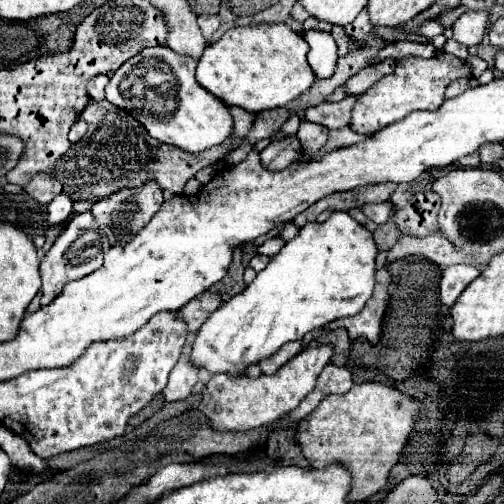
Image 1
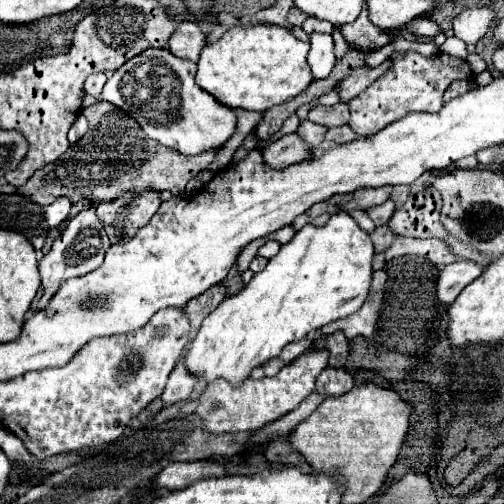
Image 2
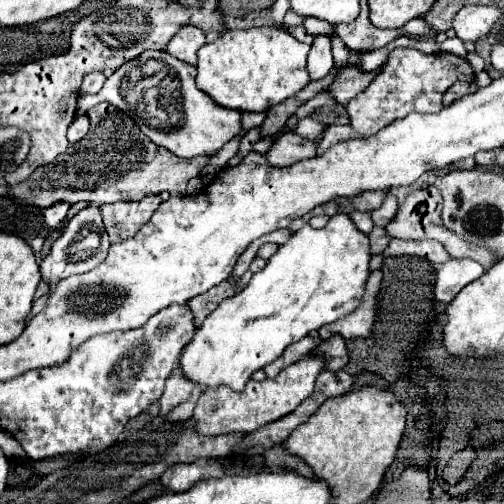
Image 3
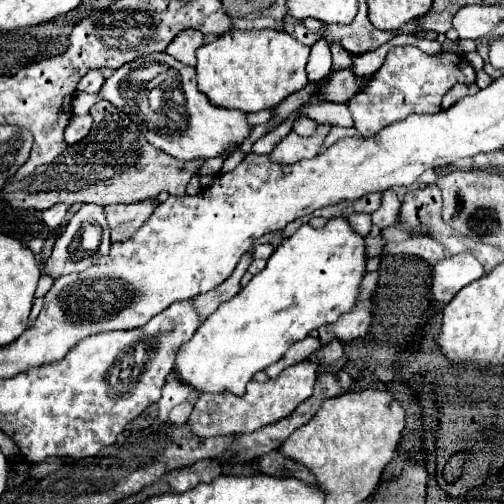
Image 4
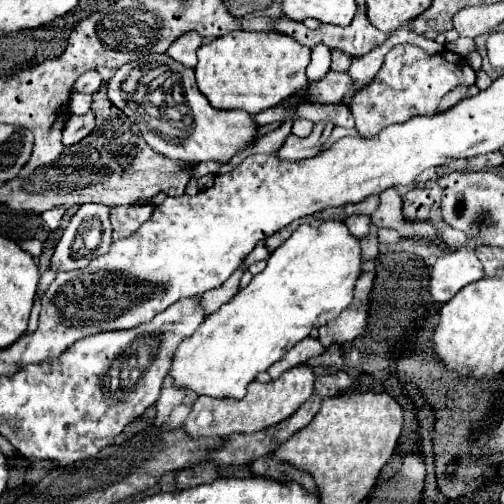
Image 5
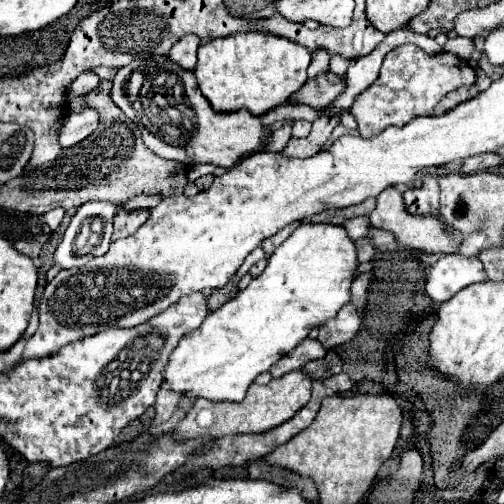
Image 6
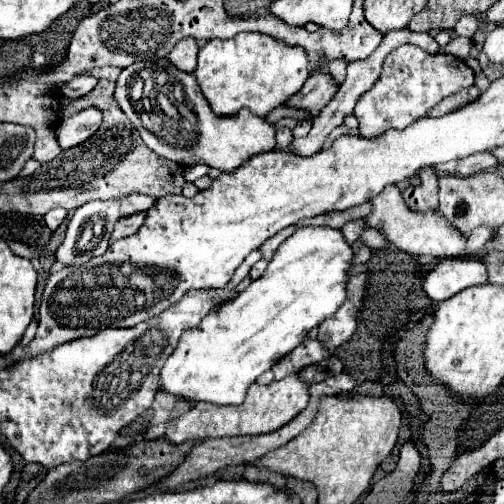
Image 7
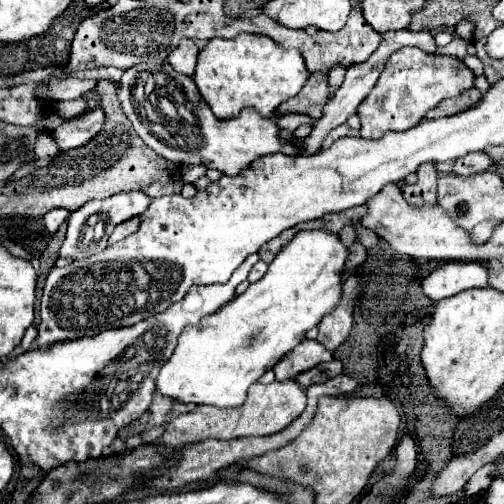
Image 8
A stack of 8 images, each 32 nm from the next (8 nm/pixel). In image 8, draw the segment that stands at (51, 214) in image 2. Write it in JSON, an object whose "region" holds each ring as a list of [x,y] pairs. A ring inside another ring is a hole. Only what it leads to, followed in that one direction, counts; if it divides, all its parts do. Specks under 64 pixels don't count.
{"region":[[[52,210],[52,212],[48,212],[46,216],[44,216],[44,224],[46,224],[46,228],[48,228],[48,232],[54,236],[56,232],[58,232],[58,228],[60,228],[60,224],[66,220],[70,216],[70,212],[68,210]]]}

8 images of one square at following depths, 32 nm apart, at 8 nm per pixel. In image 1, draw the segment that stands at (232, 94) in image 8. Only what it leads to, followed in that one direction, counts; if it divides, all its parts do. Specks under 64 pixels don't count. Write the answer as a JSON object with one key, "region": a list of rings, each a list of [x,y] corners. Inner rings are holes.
{"region":[[[288,24],[234,26],[220,40],[206,46],[198,60],[196,80],[226,106],[264,112],[292,102],[314,84],[316,76],[306,60],[308,50],[308,42],[296,36]]]}

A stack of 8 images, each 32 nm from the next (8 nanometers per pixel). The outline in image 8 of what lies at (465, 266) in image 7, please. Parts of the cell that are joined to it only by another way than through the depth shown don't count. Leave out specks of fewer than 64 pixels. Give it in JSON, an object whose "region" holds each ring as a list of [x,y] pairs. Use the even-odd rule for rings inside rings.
{"region":[[[442,264],[422,282],[422,292],[432,300],[440,302],[442,298],[454,296],[458,292],[470,288],[486,288],[488,286],[488,270],[484,264]]]}

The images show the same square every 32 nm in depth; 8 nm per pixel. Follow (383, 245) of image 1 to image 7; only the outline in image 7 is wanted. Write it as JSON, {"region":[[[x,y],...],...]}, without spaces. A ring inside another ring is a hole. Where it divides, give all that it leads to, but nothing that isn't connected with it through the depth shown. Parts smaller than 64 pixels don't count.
{"region":[[[357,240],[352,244],[352,249],[354,252],[354,257],[352,260],[352,264],[363,264],[368,262],[370,256],[372,254],[372,250],[368,248],[363,241]]]}

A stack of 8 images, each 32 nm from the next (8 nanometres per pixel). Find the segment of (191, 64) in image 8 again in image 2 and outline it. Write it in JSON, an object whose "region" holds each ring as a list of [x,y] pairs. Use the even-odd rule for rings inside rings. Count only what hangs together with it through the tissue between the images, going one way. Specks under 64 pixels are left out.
{"region":[[[180,22],[176,32],[172,34],[172,38],[168,40],[166,48],[174,56],[180,56],[184,60],[196,62],[198,56],[200,56],[200,50],[204,48],[204,44],[206,44],[206,36],[204,36],[204,32],[200,30],[198,24]]]}

